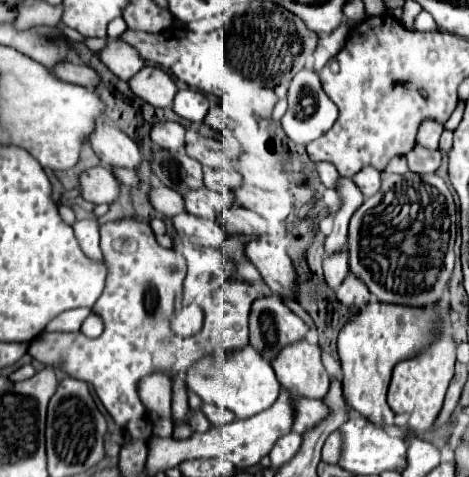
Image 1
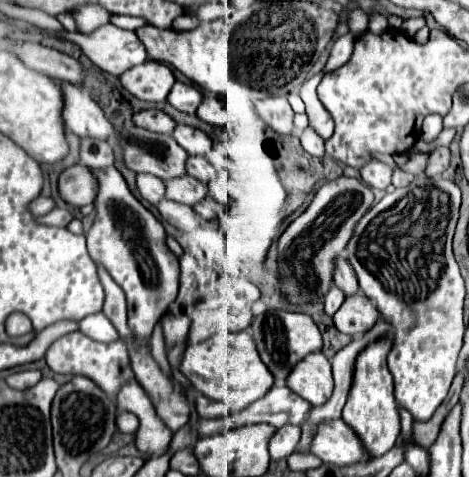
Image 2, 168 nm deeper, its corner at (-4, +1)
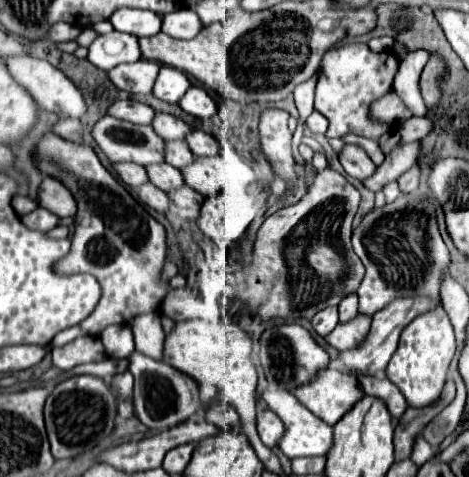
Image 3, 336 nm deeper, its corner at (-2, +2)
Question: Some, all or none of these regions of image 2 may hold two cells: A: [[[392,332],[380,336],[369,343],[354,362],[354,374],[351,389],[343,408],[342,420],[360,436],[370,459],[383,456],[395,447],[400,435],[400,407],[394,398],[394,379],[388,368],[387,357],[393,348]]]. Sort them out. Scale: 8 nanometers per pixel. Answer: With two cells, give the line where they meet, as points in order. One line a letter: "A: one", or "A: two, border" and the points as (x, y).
A: one

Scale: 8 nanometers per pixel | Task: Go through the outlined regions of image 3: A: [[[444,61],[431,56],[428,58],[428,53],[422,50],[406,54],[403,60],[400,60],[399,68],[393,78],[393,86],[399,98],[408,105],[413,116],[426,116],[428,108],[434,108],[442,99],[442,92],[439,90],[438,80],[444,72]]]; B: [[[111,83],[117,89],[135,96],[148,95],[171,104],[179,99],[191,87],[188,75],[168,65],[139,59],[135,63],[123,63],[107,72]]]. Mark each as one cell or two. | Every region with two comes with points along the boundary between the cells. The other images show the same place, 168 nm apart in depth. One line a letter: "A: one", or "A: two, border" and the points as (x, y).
A: two, border (428, 58), (419, 77), (421, 96), (428, 107)
B: two, border (160, 64), (152, 85), (151, 95)

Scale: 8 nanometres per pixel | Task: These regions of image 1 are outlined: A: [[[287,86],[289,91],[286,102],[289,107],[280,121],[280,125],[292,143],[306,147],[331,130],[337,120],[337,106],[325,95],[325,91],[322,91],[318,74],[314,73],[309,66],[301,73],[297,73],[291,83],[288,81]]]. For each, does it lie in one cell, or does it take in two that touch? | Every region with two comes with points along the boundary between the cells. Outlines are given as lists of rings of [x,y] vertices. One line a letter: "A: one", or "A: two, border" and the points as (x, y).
A: one

